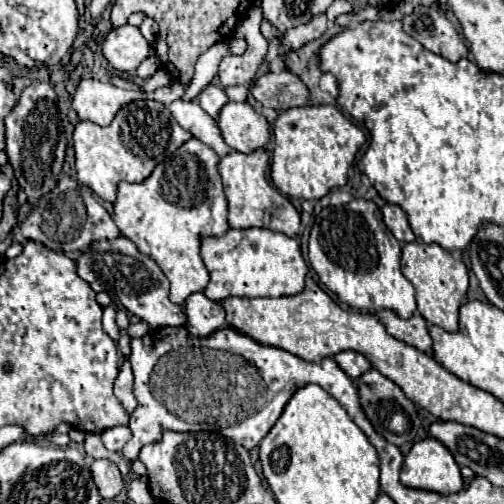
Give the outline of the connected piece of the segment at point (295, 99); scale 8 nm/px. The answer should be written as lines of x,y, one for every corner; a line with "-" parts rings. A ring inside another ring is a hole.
290,71
264,73
252,85
252,95
264,107
286,111
290,107
304,107
308,101
308,89
302,79

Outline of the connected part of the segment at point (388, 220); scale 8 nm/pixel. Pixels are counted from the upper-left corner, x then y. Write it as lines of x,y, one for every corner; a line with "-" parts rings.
386,203
382,207
382,215
384,215
384,223
386,227
394,233
394,237
400,241
400,243
410,243
414,241
414,233
408,225
408,219
406,219
406,213
402,211
400,205
392,205
392,203

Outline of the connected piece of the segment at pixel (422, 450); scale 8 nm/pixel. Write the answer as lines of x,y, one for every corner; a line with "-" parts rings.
422,439
414,443
404,457
400,481
412,489
436,491
442,495
458,493
462,489
460,467
454,457
436,439

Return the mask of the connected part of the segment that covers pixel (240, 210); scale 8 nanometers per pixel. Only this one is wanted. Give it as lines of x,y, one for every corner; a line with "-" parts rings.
256,149
252,153
232,151
220,159
218,171
228,199
228,225
232,229
264,227
270,231
280,231
288,237
296,237
300,229
300,215
294,209
294,205
276,187
268,183
266,169
268,169
268,153
264,149

